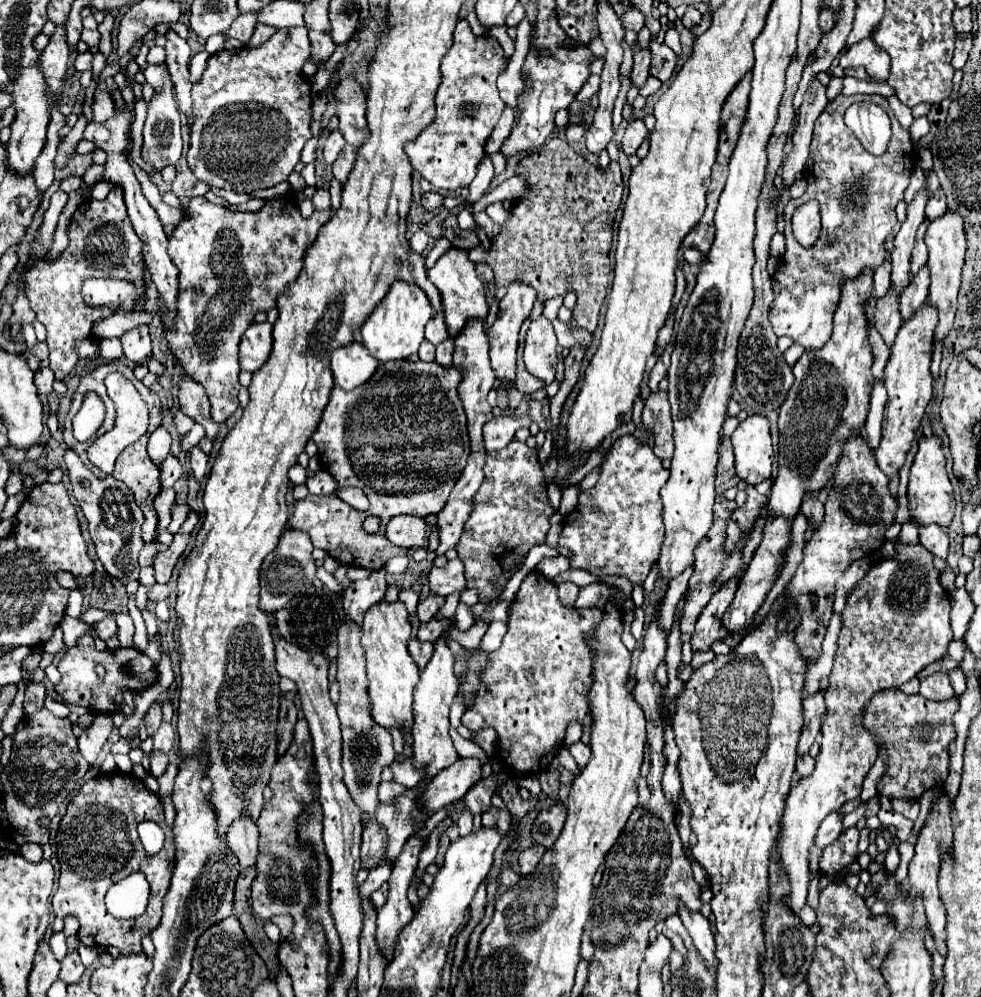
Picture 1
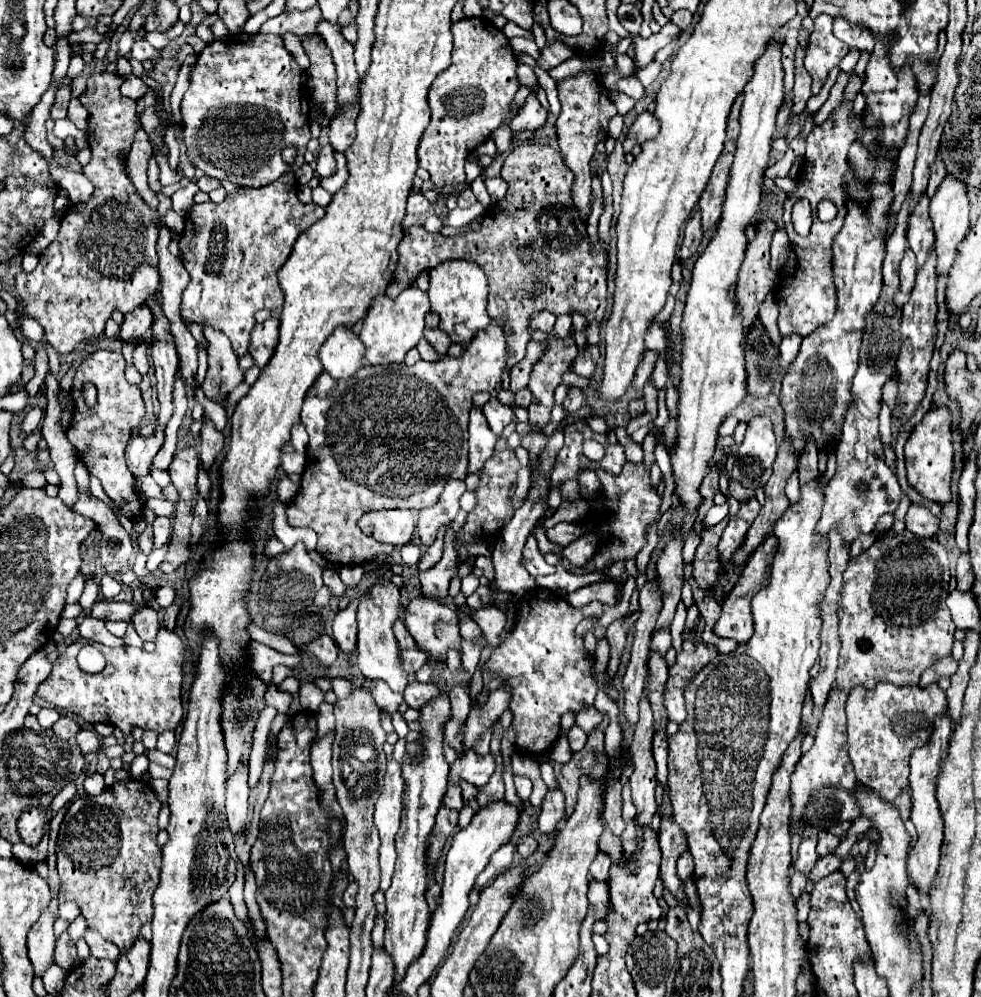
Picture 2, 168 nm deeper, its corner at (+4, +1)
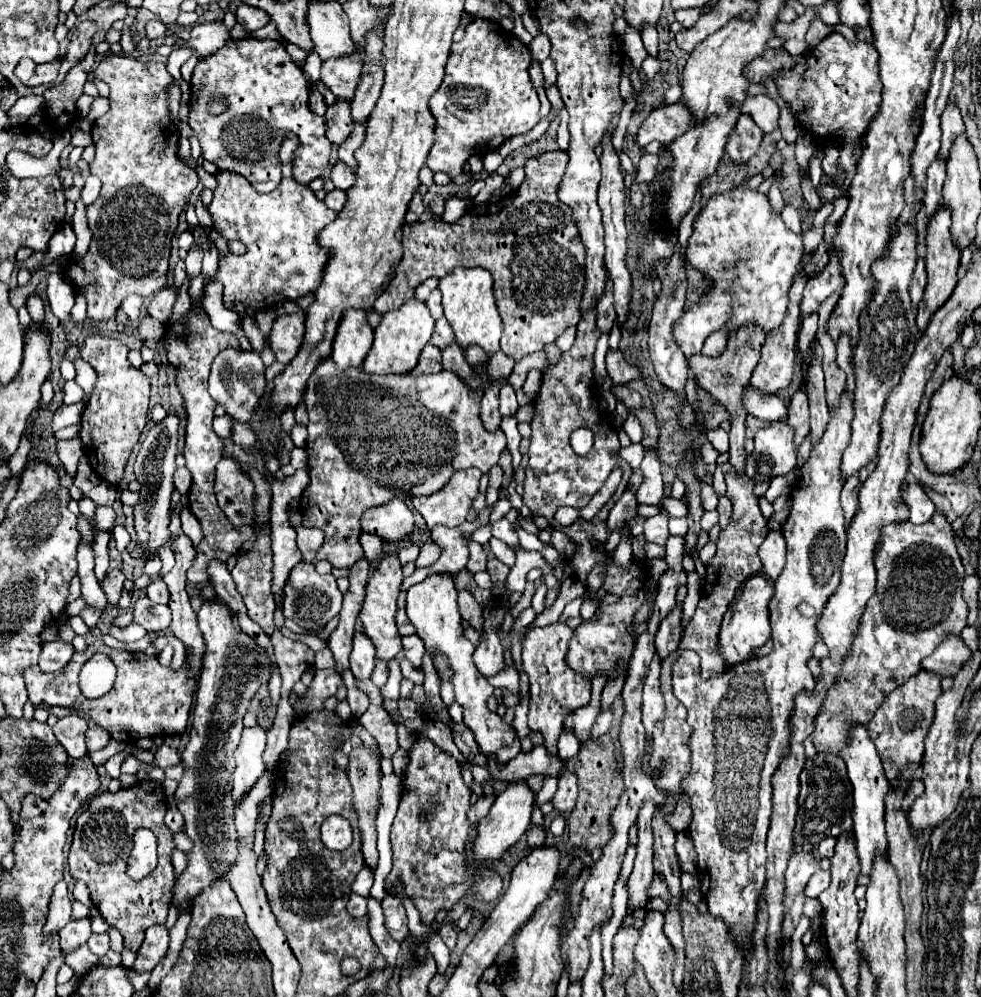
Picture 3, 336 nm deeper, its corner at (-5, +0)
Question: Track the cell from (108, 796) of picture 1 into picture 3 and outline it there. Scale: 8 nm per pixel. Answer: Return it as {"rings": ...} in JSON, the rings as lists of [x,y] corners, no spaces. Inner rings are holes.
{"rings":[[[142,779],[132,787],[120,789],[118,793],[104,791],[92,797],[90,807],[78,817],[74,841],[68,855],[70,875],[76,881],[84,881],[88,885],[94,907],[110,927],[116,927],[124,935],[124,945],[134,953],[144,941],[144,931],[166,921],[170,905],[168,899],[172,899],[172,883],[176,877],[170,863],[170,853],[174,849],[174,843],[172,831],[164,823],[164,815],[166,795],[162,783],[158,781]],[[138,827],[148,827],[156,835],[158,865],[148,877],[134,881],[126,875],[126,861],[132,853],[132,837]]]}

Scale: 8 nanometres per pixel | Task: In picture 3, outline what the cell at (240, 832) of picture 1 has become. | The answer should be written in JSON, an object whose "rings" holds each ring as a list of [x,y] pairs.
{"rings":[[[246,727],[242,731],[242,739],[234,755],[236,771],[232,795],[238,805],[244,801],[254,783],[266,773],[264,749],[266,749],[266,731],[262,727]]]}

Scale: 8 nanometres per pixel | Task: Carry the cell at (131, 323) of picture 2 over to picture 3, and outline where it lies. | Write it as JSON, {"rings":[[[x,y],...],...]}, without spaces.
{"rings":[[[166,287],[166,289],[158,291],[146,307],[148,317],[158,319],[160,323],[164,323],[170,315],[170,305],[174,305],[174,301],[176,301],[176,293],[172,291],[172,287]]]}

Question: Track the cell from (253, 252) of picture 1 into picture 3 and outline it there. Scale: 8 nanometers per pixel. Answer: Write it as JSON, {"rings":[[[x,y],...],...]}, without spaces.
{"rings":[[[286,135],[280,147],[282,159],[282,185],[272,193],[260,195],[250,183],[236,173],[218,171],[218,187],[214,189],[214,199],[208,205],[210,217],[214,221],[212,229],[230,241],[240,241],[246,245],[244,255],[226,251],[220,257],[218,271],[208,275],[204,285],[216,281],[224,287],[224,305],[238,313],[240,319],[252,317],[260,309],[274,307],[282,301],[298,303],[304,295],[316,291],[322,279],[322,267],[326,265],[328,251],[318,247],[318,233],[336,219],[336,211],[328,209],[308,185],[298,183],[292,177],[294,153],[300,147],[296,135]]]}

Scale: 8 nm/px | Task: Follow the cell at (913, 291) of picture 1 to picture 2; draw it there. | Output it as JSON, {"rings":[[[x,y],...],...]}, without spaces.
{"rings":[[[923,192],[923,198],[919,200],[919,204],[915,206],[915,210],[909,218],[907,240],[909,240],[909,248],[917,256],[917,266],[923,266],[925,258],[927,258],[927,254],[935,242],[935,232],[933,232],[931,218],[929,218],[929,196],[927,196],[927,192]]]}

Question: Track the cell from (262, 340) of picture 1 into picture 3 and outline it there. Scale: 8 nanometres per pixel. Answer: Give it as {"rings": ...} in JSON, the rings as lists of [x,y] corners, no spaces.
{"rings":[[[304,311],[276,317],[268,337],[270,349],[276,355],[276,361],[284,365],[290,363],[296,351],[300,349],[302,337],[304,337]]]}

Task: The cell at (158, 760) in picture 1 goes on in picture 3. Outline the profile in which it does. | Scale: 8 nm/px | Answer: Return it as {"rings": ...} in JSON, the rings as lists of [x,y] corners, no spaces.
{"rings":[[[168,797],[168,813],[166,813],[166,823],[172,831],[182,831],[182,825],[184,825],[184,819],[182,819],[182,813],[178,811],[176,807],[176,799],[174,797]]]}

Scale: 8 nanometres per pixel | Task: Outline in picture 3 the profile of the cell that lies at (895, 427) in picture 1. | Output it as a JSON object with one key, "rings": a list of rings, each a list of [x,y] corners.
{"rings":[[[942,207],[930,221],[928,225],[928,235],[926,235],[926,271],[928,271],[928,285],[924,289],[924,299],[918,305],[918,329],[920,333],[926,331],[932,315],[948,301],[948,295],[952,295],[956,279],[958,279],[958,261],[960,261],[960,251],[952,245],[950,237],[950,215],[948,209]]]}

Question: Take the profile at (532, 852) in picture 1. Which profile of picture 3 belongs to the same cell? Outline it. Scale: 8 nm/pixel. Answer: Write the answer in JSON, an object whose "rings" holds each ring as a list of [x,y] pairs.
{"rings":[[[530,825],[530,829],[526,831],[526,841],[528,841],[528,845],[530,845],[530,847],[542,847],[542,845],[544,845],[544,839],[546,839],[544,829]]]}

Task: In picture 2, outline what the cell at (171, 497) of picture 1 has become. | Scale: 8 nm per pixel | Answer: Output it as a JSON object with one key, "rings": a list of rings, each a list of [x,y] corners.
{"rings":[[[157,516],[153,521],[153,550],[161,548],[167,544],[171,535],[171,522],[169,518]]]}

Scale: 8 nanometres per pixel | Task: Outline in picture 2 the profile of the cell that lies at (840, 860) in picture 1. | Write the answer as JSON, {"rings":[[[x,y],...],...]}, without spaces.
{"rings":[[[819,832],[819,836],[817,836],[817,854],[827,856],[837,848],[837,844],[839,844],[837,836],[833,836],[831,832]]]}

